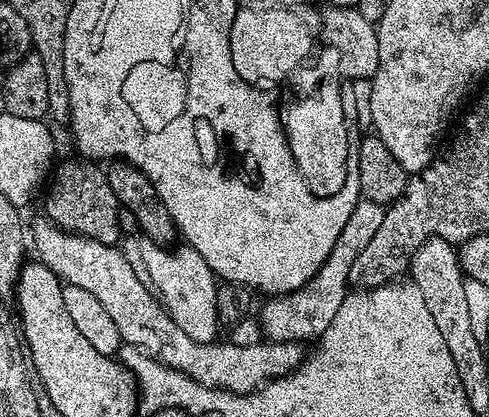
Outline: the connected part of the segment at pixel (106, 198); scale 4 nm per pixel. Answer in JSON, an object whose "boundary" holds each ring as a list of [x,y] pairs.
{"boundary":[[[76,159],[55,164],[50,175],[52,184],[48,187],[48,200],[44,203],[43,214],[65,233],[85,235],[94,241],[115,244],[121,238],[118,225],[121,206],[116,202],[114,189],[110,189],[105,168],[92,161]]]}

